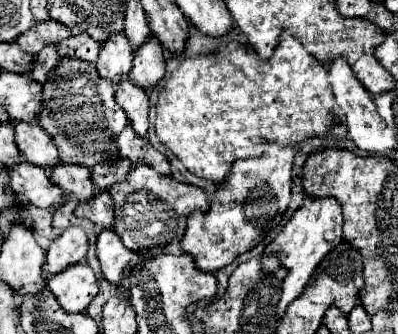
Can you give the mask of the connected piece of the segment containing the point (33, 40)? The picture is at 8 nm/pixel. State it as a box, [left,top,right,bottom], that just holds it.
[17,19,71,55]

